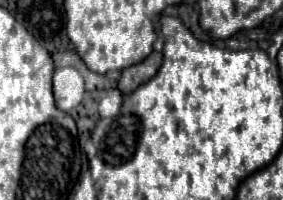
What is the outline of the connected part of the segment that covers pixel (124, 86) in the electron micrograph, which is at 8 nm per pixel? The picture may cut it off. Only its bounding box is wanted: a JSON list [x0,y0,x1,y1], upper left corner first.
[116,52,162,94]

